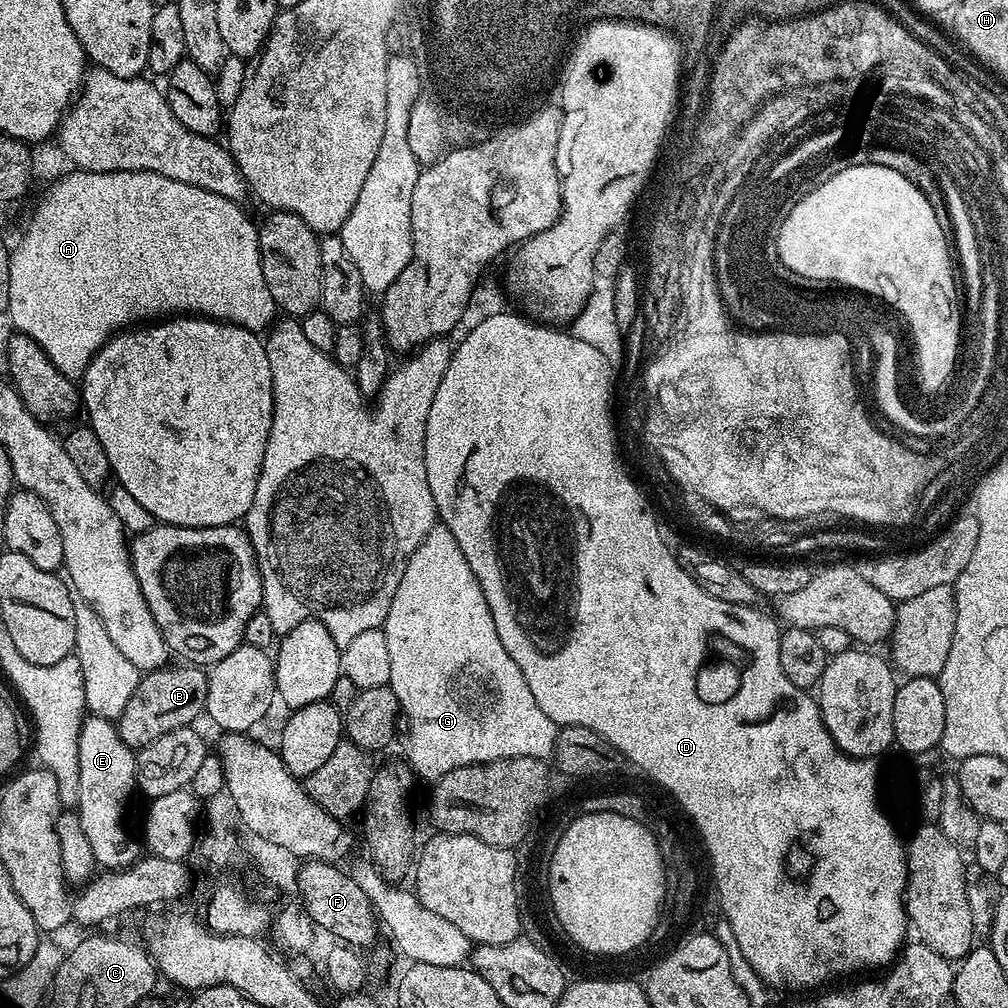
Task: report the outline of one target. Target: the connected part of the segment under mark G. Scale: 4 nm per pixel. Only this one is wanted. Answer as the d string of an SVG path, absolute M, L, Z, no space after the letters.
M437 522L430 530L430 534L426 534L426 538L422 538L418 550L414 550L414 554L410 554L410 562L406 562L402 582L398 582L398 590L394 593L394 602L390 602L390 614L386 614L382 631L386 634L386 646L390 650L390 682L388 687L394 690L394 694L398 698L403 719L405 721L408 719L408 756L406 755L406 762L412 767L412 771L416 773L421 781L435 782L441 780L443 776L450 774L450 770L458 770L462 766L474 766L475 764L494 762L502 758L538 758L539 760L547 761L555 753L558 725L542 711L542 706L538 706L538 701L534 699L534 694L530 694L530 686L526 686L526 678L522 678L522 670L518 670L518 665L514 663L514 658L510 658L510 654L506 654L506 646L502 646L502 638L498 638L498 630L494 626L494 618L490 614L490 606L486 602L486 594L482 594L482 586L478 586L478 578L474 578L474 570L470 570L470 562L466 562L466 554L462 554L462 546L458 546L458 542L454 542L454 534L450 534L450 530L446 525Z

